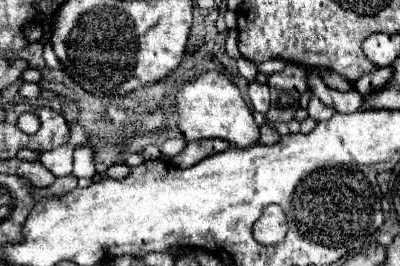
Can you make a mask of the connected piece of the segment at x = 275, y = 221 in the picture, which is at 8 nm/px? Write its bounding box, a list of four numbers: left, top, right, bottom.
[254,206,286,246]

